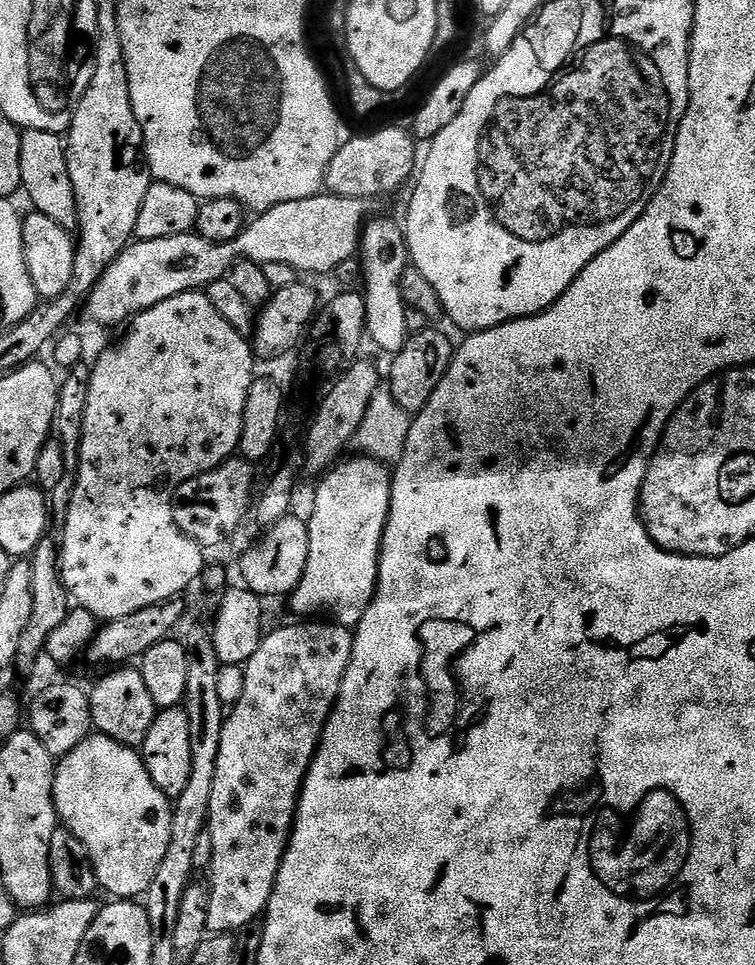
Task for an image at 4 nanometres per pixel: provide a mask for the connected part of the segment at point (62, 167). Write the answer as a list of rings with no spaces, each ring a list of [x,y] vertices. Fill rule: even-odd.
[[[29,128],[20,132],[20,183],[31,207],[46,214],[58,226],[72,230],[77,227],[75,194],[67,172],[65,141],[55,132]]]

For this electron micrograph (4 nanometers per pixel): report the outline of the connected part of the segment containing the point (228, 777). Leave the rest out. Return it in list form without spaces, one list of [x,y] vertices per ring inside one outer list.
[[[296,622],[300,624],[288,624],[285,628],[276,628],[267,633],[261,639],[258,650],[252,655],[247,664],[243,665],[246,686],[242,690],[242,698],[227,713],[224,729],[222,730],[222,742],[218,746],[218,764],[214,770],[214,790],[210,790],[210,806],[208,807],[208,826],[206,839],[211,844],[212,860],[210,873],[212,872],[212,884],[207,885],[210,894],[210,914],[206,914],[209,933],[227,932],[235,934],[241,928],[249,927],[255,918],[263,917],[264,909],[268,906],[268,899],[276,885],[280,863],[284,857],[284,851],[288,849],[288,837],[292,834],[292,825],[296,823],[296,806],[300,803],[300,787],[304,785],[304,776],[312,760],[316,756],[316,747],[320,744],[320,735],[324,733],[324,724],[328,721],[328,715],[336,704],[336,699],[342,686],[344,672],[352,657],[353,633],[343,628],[340,624],[320,622],[324,624],[312,624],[316,622]]]

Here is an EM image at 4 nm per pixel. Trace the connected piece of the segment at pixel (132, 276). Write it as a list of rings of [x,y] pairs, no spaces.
[[[321,194],[302,198],[298,202],[282,202],[270,210],[259,213],[256,220],[247,225],[239,238],[230,244],[215,244],[199,234],[171,236],[170,238],[154,238],[153,240],[136,240],[129,243],[112,264],[101,274],[100,280],[88,293],[86,307],[88,312],[100,324],[120,324],[131,321],[132,317],[148,308],[158,306],[158,302],[166,302],[166,298],[174,298],[183,292],[194,292],[207,289],[215,280],[225,279],[231,273],[232,265],[238,258],[252,260],[261,266],[270,262],[278,262],[296,269],[297,273],[332,272],[339,264],[357,255],[360,246],[360,234],[369,219],[367,199],[355,200],[345,196]]]

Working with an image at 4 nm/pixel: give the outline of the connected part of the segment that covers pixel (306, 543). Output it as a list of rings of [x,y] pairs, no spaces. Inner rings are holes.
[[[296,514],[282,517],[263,533],[264,537],[240,560],[240,572],[244,575],[243,587],[261,598],[284,596],[296,591],[302,582],[306,562],[310,554],[310,534],[307,523]]]

